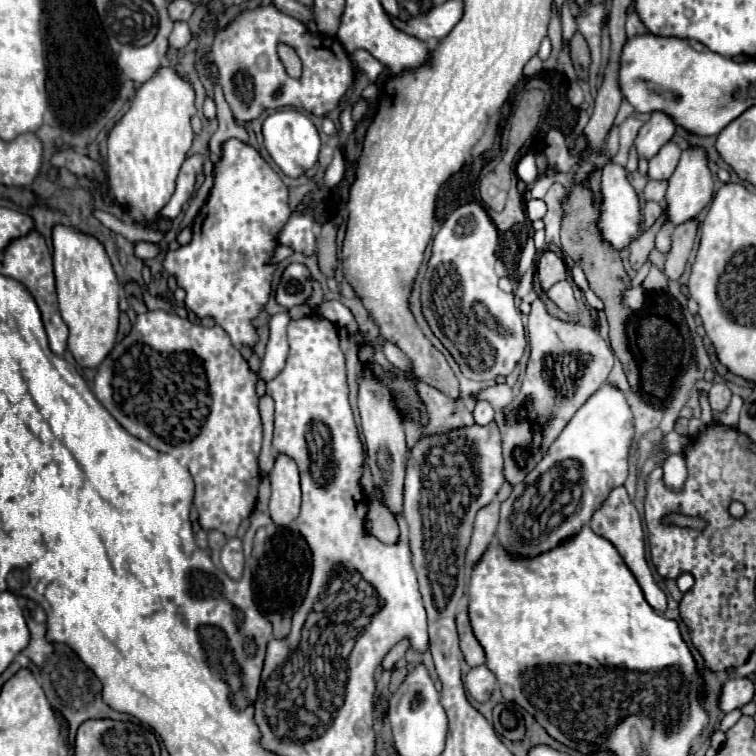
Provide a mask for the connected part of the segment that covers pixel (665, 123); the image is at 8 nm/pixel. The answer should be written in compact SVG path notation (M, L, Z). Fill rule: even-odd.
M654 113L638 131L636 139L634 139L634 147L638 153L638 159L652 159L660 147L664 143L668 143L674 135L676 125L672 123L672 119L664 113Z

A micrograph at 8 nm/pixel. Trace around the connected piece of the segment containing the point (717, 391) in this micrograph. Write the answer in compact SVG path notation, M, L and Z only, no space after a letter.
M714 383L710 389L710 405L714 411L726 411L730 405L730 389L726 383Z

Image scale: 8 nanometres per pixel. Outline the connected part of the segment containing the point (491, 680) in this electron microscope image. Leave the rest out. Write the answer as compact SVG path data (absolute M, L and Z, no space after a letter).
M472 667L464 679L464 685L468 689L468 693L478 701L478 703L486 703L494 691L496 685L496 675L486 667Z

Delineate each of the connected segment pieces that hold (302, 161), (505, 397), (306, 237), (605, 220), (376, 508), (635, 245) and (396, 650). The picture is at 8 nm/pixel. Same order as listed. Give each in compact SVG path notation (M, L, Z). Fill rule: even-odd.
M282 109L272 115L268 115L262 123L262 135L264 135L264 147L274 159L274 163L284 171L284 175L296 179L302 177L310 167L316 165L318 153L320 153L320 135L310 117L306 117L300 111Z
M506 383L504 385L492 385L492 387L486 387L472 397L476 401L488 401L494 407L494 411L502 411L512 401L512 389Z
M304 209L304 211L294 211L288 219L288 223L284 225L278 243L280 245L290 245L294 251L304 253L304 255L312 255L316 249L316 237L314 237L314 217L312 217L312 209Z
M608 163L602 171L602 205L598 227L602 237L614 247L622 249L630 237L640 231L640 205L638 195L626 179L626 169ZM624 223L624 229L622 225Z
M376 493L370 495L370 513L366 517L366 527L368 527L368 533L374 535L374 537L386 537L386 543L396 543L400 539L400 531L398 531L398 525L396 521L392 519L392 513L382 505L382 501L378 499Z
M662 217L646 231L646 233L642 233L638 239L634 239L630 245L628 245L628 251L630 251L630 265L632 265L632 269L640 269L642 267L642 263L648 259L648 253L652 251L652 247L654 247L654 235L656 235L656 231L660 231L660 227L662 227Z
M404 639L404 641L400 641L396 647L392 647L392 649L390 649L390 653L388 653L388 655L386 655L386 659L384 659L384 667L386 667L386 669L392 669L392 667L394 667L394 663L396 663L398 659L402 659L402 657L404 657L406 649L408 649L408 641L406 641L406 639Z

